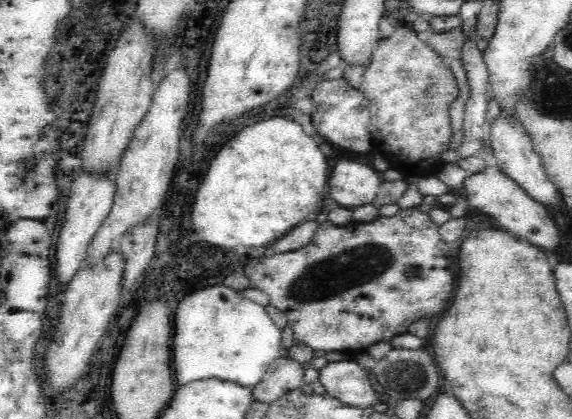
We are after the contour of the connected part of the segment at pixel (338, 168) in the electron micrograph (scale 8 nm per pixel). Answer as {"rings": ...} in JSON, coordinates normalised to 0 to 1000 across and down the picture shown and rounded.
{"rings":[[[591,384],[573,427],[573,461],[601,494],[629,494],[652,484],[668,427],[647,389]]]}

